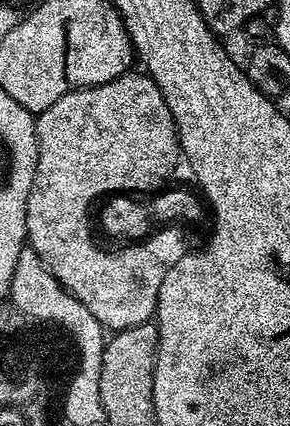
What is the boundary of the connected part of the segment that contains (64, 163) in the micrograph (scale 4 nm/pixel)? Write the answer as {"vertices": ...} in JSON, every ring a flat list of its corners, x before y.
{"vertices":[[139,74,117,76,112,82,104,82,91,88,77,88,64,94,48,110,37,113,38,165,36,178,32,178,32,190,28,194,26,211,26,235,29,247,46,264,46,269,62,283,67,292,93,314,103,329,123,332,137,324,145,324,155,315,160,294,160,282,164,274,180,262,188,248,182,244,146,244,130,242,124,248,109,252,94,241,90,229,90,207,97,196,111,194,153,193,169,181,167,168,180,162,178,127,174,124,164,102,164,94,156,86,152,77]]}

